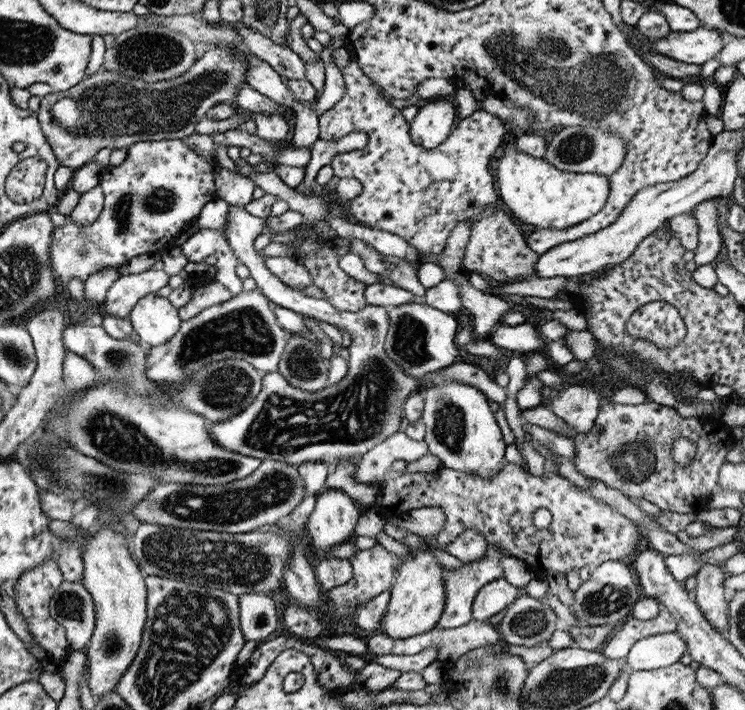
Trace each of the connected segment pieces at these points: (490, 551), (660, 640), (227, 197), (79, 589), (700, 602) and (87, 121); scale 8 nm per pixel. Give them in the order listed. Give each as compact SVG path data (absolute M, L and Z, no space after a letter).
M487 543L485 548L486 554L483 559L478 562L465 564L458 571L455 569L444 568L440 570L443 576L443 590L445 590L445 602L443 610L440 612L439 620L435 623L435 629L447 630L457 628L458 626L467 624L471 620L471 607L478 590L488 582L498 579L502 576L500 561L505 558L502 548Z
M678 632L651 634L631 645L625 664L628 670L651 670L679 662L687 646Z
M219 167L213 174L215 196L228 205L244 206L252 198L254 182L246 176Z
M61 581L48 602L49 616L65 628L69 649L83 650L94 629L94 604L85 587Z
M721 563L703 566L695 574L695 604L699 606L703 618L711 624L711 628L725 634L728 628L728 595L724 590L726 575L720 565Z
M221 45L203 53L182 76L164 82L147 83L138 79L127 79L100 68L69 90L51 92L41 97L35 116L41 133L59 164L75 170L89 163L101 148L116 149L137 141L164 141L191 135L195 132L197 121L204 117L209 108L225 102L233 103L239 88L246 83L245 64L247 55L235 53Z

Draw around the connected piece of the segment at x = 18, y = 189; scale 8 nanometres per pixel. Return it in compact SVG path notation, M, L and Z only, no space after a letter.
M37 157L19 161L5 177L5 196L15 203L30 203L39 198L45 171L45 161Z

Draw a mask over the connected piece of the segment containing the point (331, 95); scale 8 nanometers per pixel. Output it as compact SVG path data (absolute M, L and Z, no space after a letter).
M322 45L322 50L318 53L318 57L324 64L324 84L322 90L313 100L315 102L313 112L317 117L321 116L323 112L327 112L344 94L344 83L340 70L333 65L331 54L330 45Z

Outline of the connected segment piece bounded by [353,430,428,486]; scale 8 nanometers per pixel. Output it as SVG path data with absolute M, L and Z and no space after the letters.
M400 430L387 436L383 442L363 454L358 460L358 468L353 477L359 486L363 486L366 482L378 480L387 470L391 470L390 465L393 461L402 460L410 463L427 454L425 442L412 440Z

